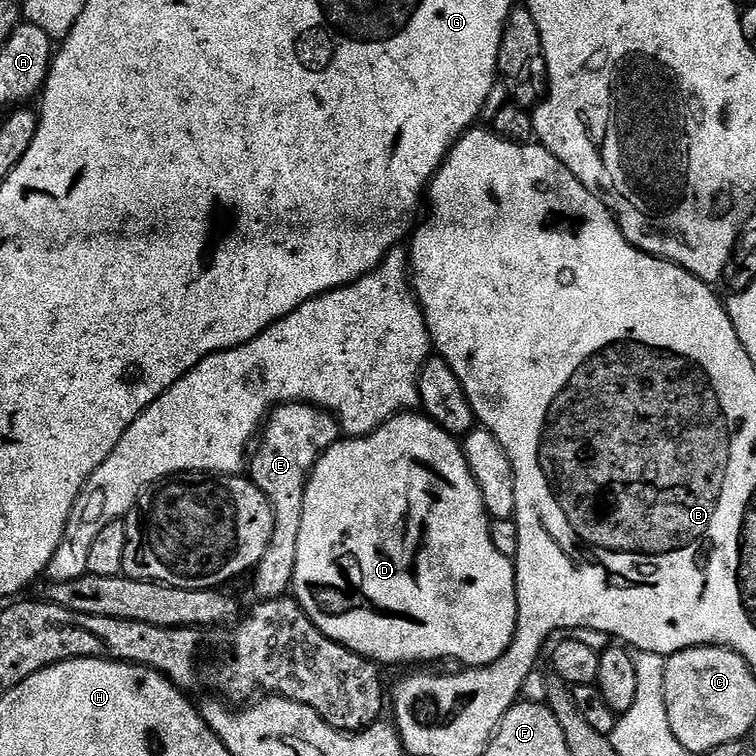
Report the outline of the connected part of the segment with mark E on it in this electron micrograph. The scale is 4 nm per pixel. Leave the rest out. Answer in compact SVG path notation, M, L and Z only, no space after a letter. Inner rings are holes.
M278 404L268 414L262 425L258 443L250 456L250 479L252 483L266 494L270 506L274 510L274 534L270 534L270 546L266 546L266 554L257 562L251 573L252 592L257 601L278 600L289 595L294 578L294 562L298 562L298 530L302 522L302 502L308 485L308 474L319 462L321 454L341 439L338 421L333 413L309 404Z

